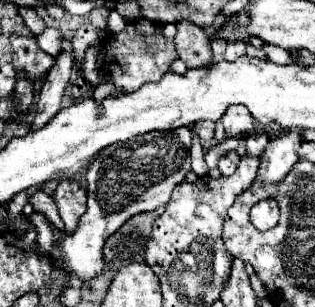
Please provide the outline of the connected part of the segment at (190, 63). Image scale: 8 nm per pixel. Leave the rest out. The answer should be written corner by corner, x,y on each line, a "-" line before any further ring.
180,22
178,34
174,38
178,56
186,62
188,68
204,68
214,64
214,54
210,48
210,40
206,38
204,30
192,26
192,22

